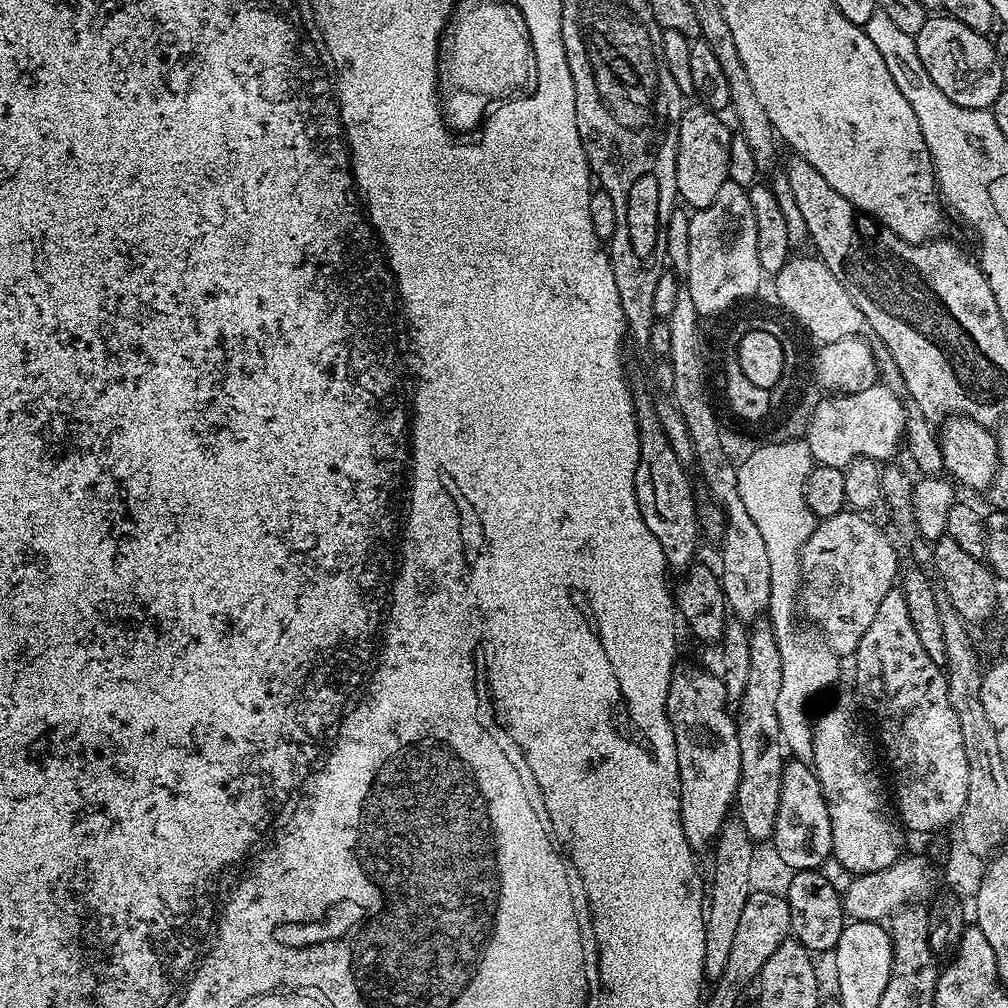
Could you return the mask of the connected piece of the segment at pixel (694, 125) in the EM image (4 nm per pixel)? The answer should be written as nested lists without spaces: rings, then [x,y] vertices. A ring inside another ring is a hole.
[[[692,102],[685,107],[680,119],[680,129],[678,130],[678,154],[676,155],[676,190],[681,201],[689,204],[687,207],[692,210],[699,210],[710,206],[714,198],[718,195],[718,189],[729,183],[728,163],[730,162],[730,142],[732,141],[733,129],[728,129],[725,117],[719,112],[705,108],[699,102]]]

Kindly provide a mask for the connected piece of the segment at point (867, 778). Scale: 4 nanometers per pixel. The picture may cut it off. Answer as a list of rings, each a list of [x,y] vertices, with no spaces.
[[[844,704],[828,708],[812,724],[812,759],[820,789],[824,791],[824,801],[830,810],[830,830],[832,831],[832,856],[849,874],[886,870],[902,855],[900,849],[901,825],[890,807],[890,796],[884,793],[884,784],[880,781],[880,772],[876,769],[876,760],[872,757],[873,741],[860,729],[856,716]]]

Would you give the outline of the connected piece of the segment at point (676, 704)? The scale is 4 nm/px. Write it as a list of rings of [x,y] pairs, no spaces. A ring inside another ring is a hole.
[[[677,663],[667,707],[678,754],[682,830],[693,850],[711,849],[733,811],[742,770],[742,750],[738,750],[733,713],[728,713],[730,701],[724,681],[696,664]]]

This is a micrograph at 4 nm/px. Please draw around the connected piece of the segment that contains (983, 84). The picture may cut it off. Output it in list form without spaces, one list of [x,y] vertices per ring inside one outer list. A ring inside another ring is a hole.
[[[947,14],[929,15],[922,30],[918,30],[918,58],[922,58],[922,66],[926,66],[926,74],[930,74],[934,86],[938,86],[950,102],[967,108],[991,109],[994,98],[1005,88],[999,56],[993,41],[988,39],[985,33],[970,30],[970,26],[962,26],[962,22]]]

